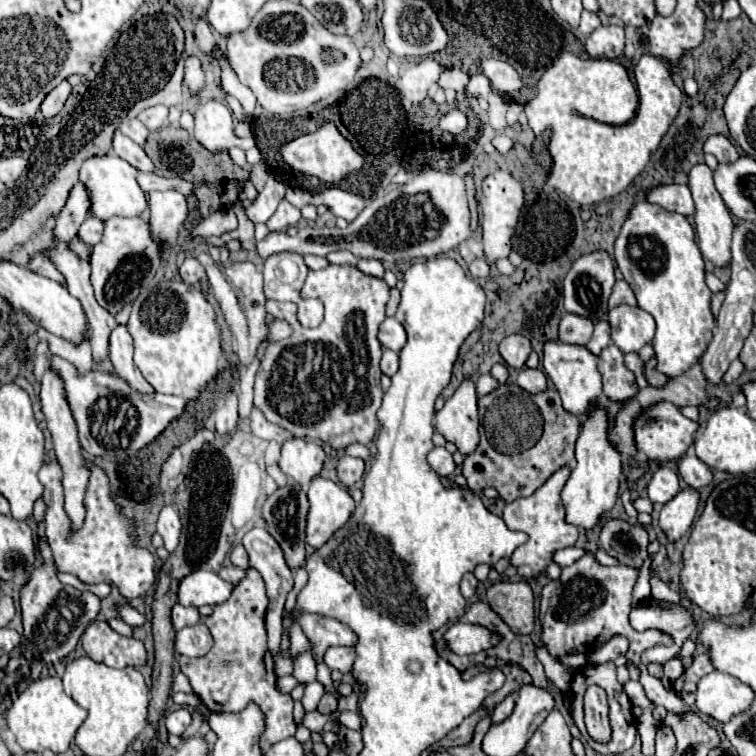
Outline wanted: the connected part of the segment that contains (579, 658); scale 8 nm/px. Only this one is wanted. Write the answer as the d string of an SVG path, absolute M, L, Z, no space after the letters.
M568 654L568 656L560 658L560 662L566 666L570 664L570 668L574 668L574 670L580 670L586 666L586 656L584 654Z

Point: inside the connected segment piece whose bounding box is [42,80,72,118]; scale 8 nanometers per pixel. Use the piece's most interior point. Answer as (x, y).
(55, 100)

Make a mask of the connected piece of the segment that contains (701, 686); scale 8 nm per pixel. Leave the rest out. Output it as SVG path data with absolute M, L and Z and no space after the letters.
M710 672L702 676L696 688L696 708L704 716L712 716L718 722L728 722L732 716L750 708L754 692L724 672Z

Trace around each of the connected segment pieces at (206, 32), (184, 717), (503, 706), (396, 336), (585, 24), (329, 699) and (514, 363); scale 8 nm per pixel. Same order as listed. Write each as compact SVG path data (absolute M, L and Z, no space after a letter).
M198 20L194 36L196 36L196 44L200 46L200 50L202 50L204 54L208 54L210 60L216 60L216 58L214 58L214 44L216 44L216 38L214 38L210 26L206 24L206 20Z
M178 708L178 710L170 712L170 714L166 714L166 730L168 730L168 734L178 734L180 736L190 722L192 722L192 714L186 708Z
M510 694L510 696L506 696L506 700L504 702L500 702L496 708L494 708L494 712L492 712L492 722L502 722L502 720L506 720L508 716L510 716L510 712L512 712L512 708L514 708L514 702L516 702L516 694Z
M386 318L386 320L380 324L378 340L380 340L382 348L400 352L402 346L406 344L406 332L404 332L404 326L402 326L396 318Z
M584 10L582 12L582 20L580 20L580 26L578 26L578 30L582 32L582 34L590 34L594 28L598 28L600 26L600 20L598 20L598 16L594 14L594 12L588 12L588 10Z
M324 694L320 704L318 704L318 712L320 714L332 714L336 710L336 706L338 706L338 698L334 694Z
M512 334L512 336L506 336L500 344L500 354L502 358L506 360L508 366L516 368L516 370L522 370L528 356L532 352L532 346L530 346L530 340L522 334Z

